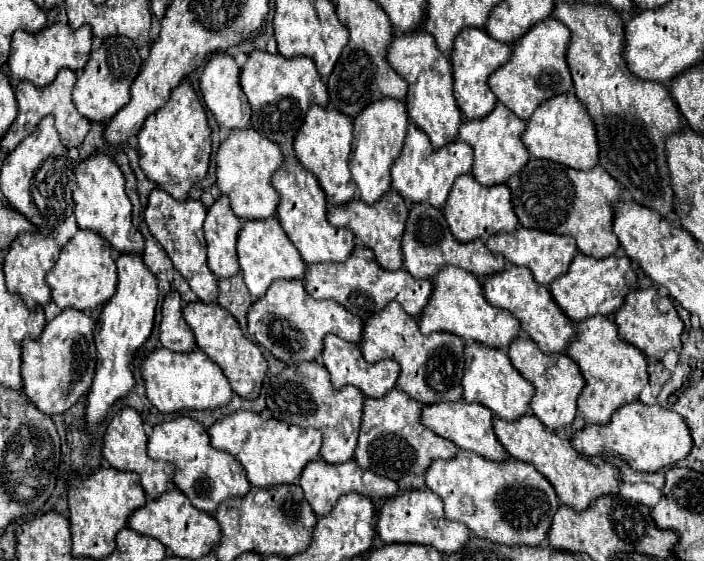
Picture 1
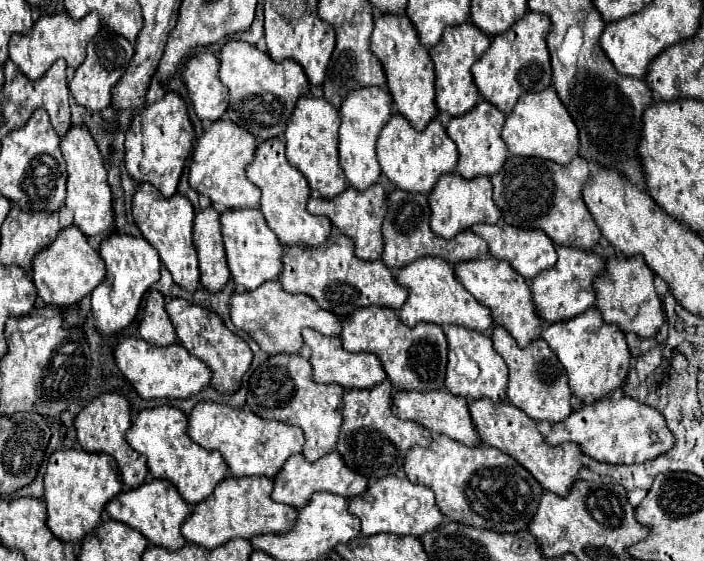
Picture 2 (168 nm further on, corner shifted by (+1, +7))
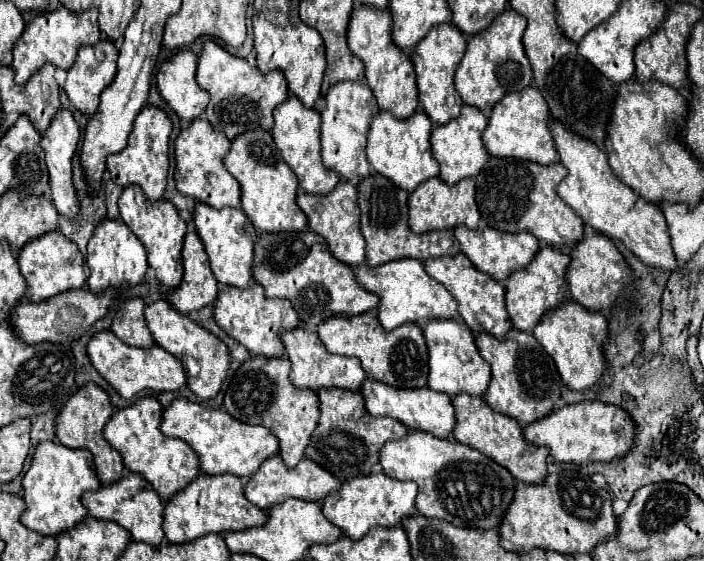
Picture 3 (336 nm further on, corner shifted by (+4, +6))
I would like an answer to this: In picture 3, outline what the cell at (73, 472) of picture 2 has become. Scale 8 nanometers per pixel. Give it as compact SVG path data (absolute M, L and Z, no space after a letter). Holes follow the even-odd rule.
M40 442L34 450L28 472L22 478L22 498L26 510L20 516L20 522L38 534L56 536L60 530L68 530L80 522L86 512L80 502L80 496L90 490L98 490L100 482L92 466L92 454L86 448L66 448L58 442Z

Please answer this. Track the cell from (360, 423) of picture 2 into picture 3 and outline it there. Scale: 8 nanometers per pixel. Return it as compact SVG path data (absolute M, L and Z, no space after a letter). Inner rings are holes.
M320 388L320 420L316 430L310 436L310 444L304 450L304 456L326 468L338 480L354 478L362 474L372 474L380 470L378 452L380 444L388 440L400 440L408 432L402 422L394 418L374 418L364 410L364 400L358 392L340 390L340 388Z

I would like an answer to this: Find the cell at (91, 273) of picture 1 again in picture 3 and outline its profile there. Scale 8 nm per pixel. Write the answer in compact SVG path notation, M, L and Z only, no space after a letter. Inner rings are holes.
M48 232L44 236L38 236L22 246L18 252L18 266L26 280L26 292L24 296L30 302L44 302L60 292L82 288L86 282L84 274L84 258L74 242L64 238L60 232Z

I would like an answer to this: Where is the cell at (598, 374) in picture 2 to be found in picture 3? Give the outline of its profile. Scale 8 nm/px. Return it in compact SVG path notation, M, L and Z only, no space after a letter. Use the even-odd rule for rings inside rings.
M566 300L564 306L548 310L534 328L534 338L552 356L562 376L562 382L570 390L578 390L578 392L590 388L594 382L602 378L606 370L606 362L602 358L602 344L606 342L606 336L608 336L606 318L600 312L588 310L586 306L574 300Z

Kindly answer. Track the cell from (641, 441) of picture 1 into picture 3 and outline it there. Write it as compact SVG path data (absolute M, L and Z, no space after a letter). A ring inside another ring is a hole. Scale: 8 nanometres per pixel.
M580 402L560 410L552 410L548 416L528 424L524 440L532 446L546 446L556 462L610 462L616 454L626 454L632 446L632 420L618 406L604 402Z

